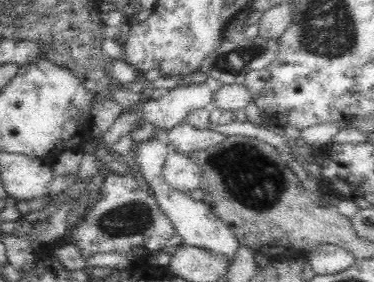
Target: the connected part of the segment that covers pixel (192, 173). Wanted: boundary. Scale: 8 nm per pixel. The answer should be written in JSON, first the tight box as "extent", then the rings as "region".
{"extent":[162,151,201,193],"region":[[[170,151],[162,172],[166,181],[181,192],[191,193],[196,188],[200,188],[201,168],[193,163],[187,155]]]}

